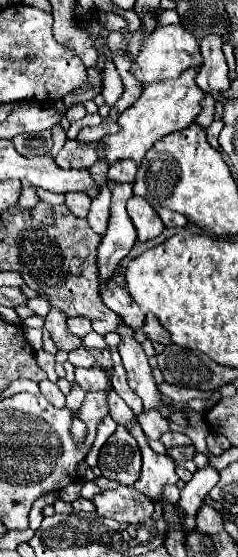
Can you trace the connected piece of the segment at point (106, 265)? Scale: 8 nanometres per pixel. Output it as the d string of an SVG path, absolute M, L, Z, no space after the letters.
M107 179L107 187L111 189L113 201L110 206L110 218L107 233L99 245L99 279L109 279L123 257L131 251L137 241L135 227L127 215L125 203L133 195L133 185L117 185Z

